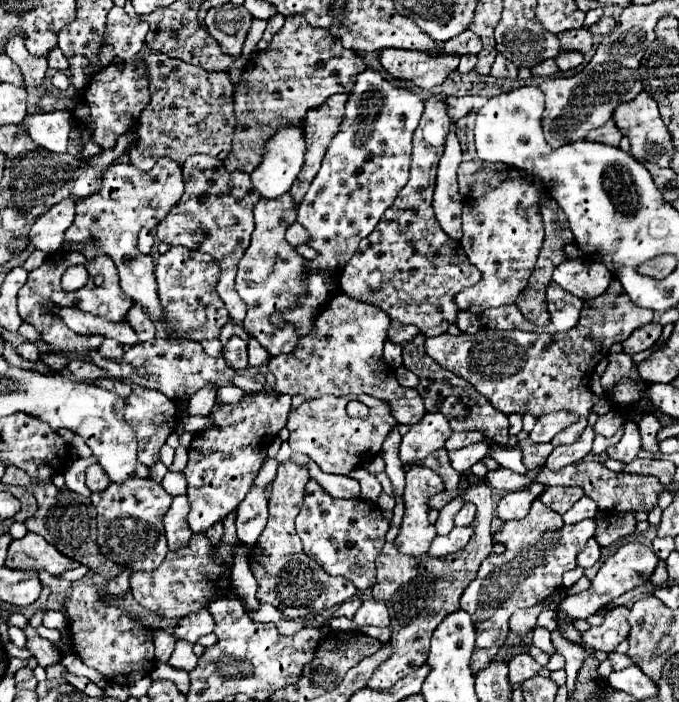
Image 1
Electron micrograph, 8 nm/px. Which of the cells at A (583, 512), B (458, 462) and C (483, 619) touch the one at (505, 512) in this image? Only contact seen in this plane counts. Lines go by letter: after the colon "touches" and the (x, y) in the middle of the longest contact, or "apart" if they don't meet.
A: apart
B: apart
C: touches (525, 516)

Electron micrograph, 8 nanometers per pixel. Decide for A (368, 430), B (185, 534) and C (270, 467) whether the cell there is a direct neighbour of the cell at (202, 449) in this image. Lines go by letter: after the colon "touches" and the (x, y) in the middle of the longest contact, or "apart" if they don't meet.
A: touches (287, 417)
B: touches (188, 513)
C: touches (259, 471)

